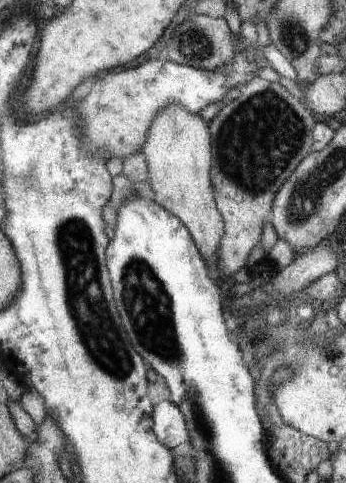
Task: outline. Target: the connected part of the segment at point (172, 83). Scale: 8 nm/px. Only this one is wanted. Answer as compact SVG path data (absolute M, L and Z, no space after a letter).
M240 51L234 54L228 66L218 70L200 70L192 66L182 66L170 60L162 62L158 58L148 62L134 64L98 76L90 93L80 99L78 108L86 120L86 130L78 126L82 138L82 148L86 152L95 152L106 158L106 162L119 158L126 162L136 152L142 152L146 144L146 134L156 118L156 114L168 104L180 104L190 114L201 116L208 106L220 106L223 99L234 88L239 91L242 86L260 78L257 73L266 65L266 61L255 60L250 52Z

